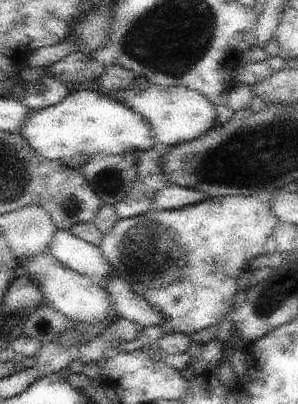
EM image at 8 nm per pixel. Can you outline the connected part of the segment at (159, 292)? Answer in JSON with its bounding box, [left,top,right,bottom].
[101,190,282,335]

